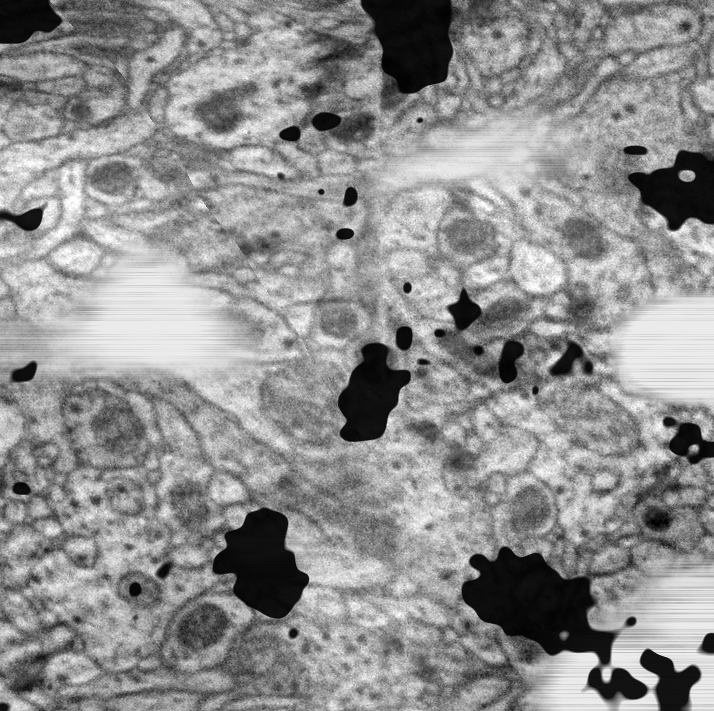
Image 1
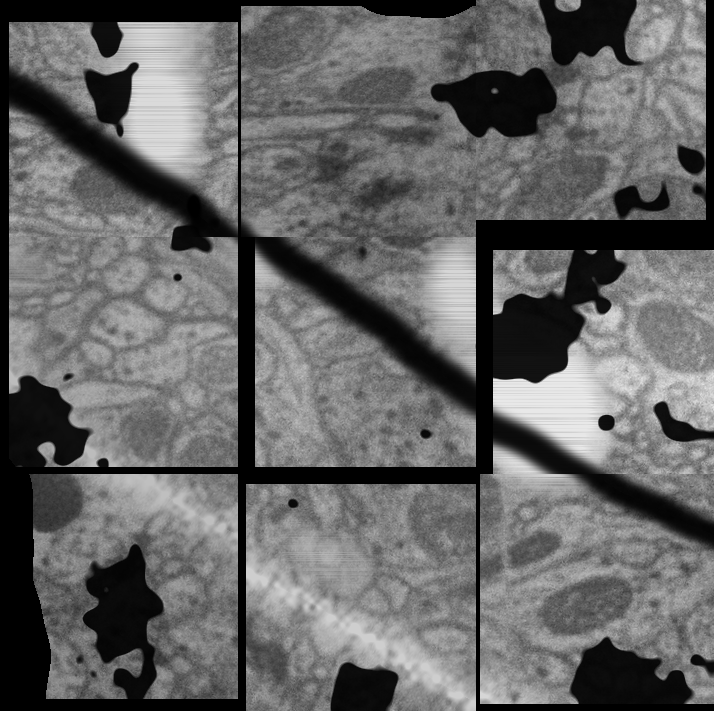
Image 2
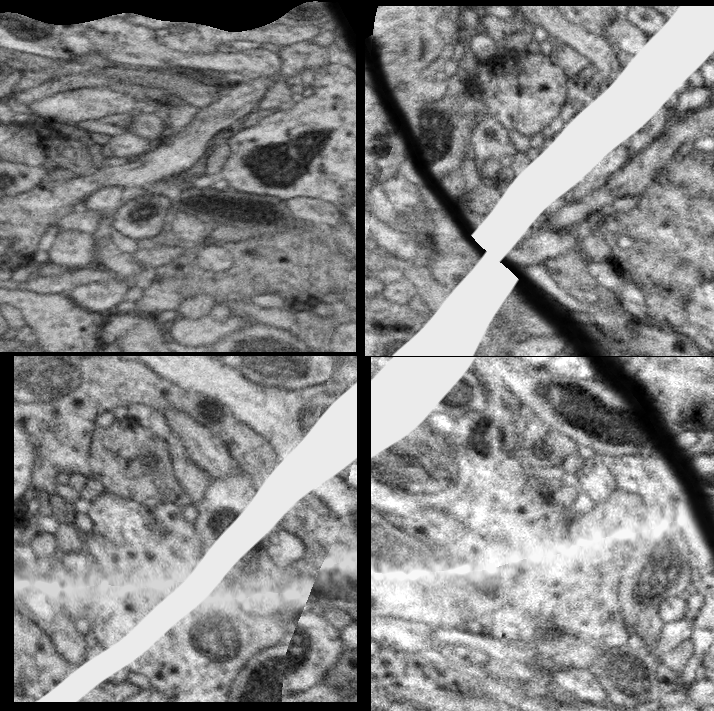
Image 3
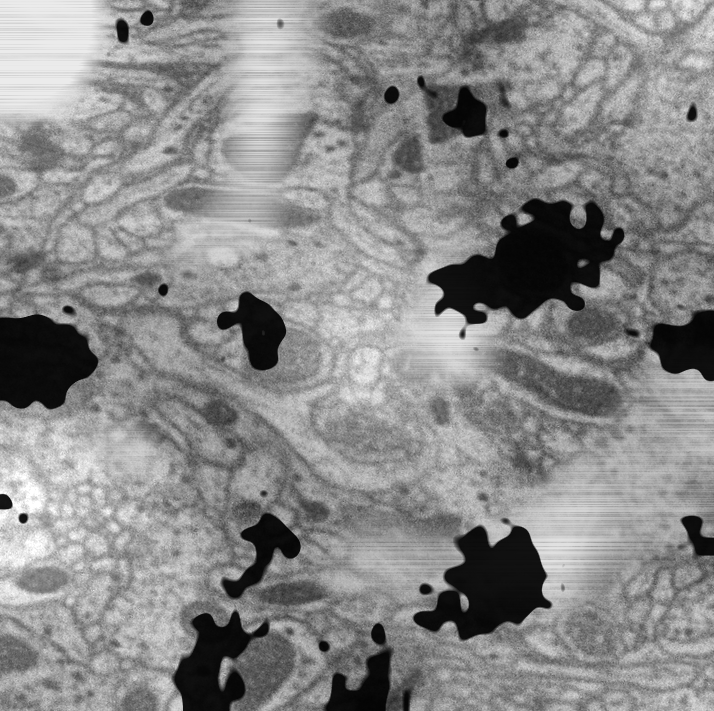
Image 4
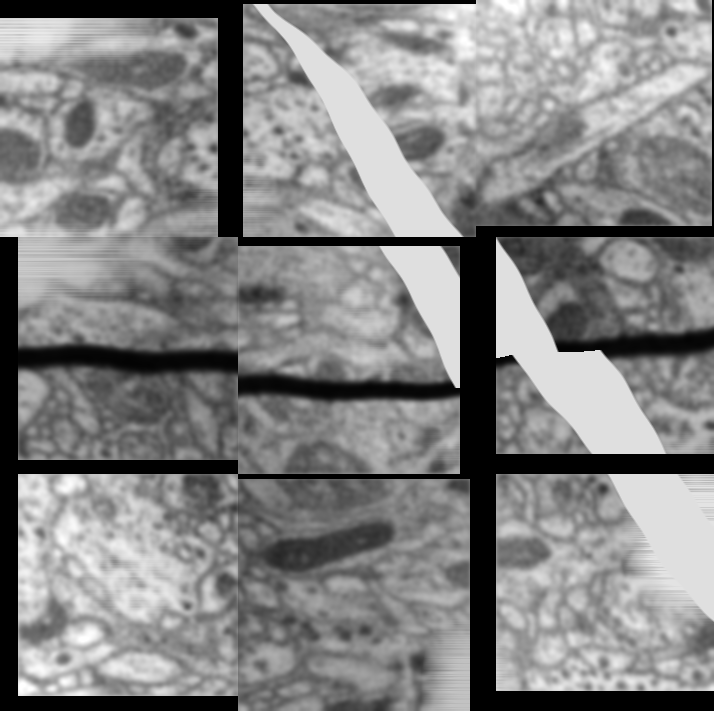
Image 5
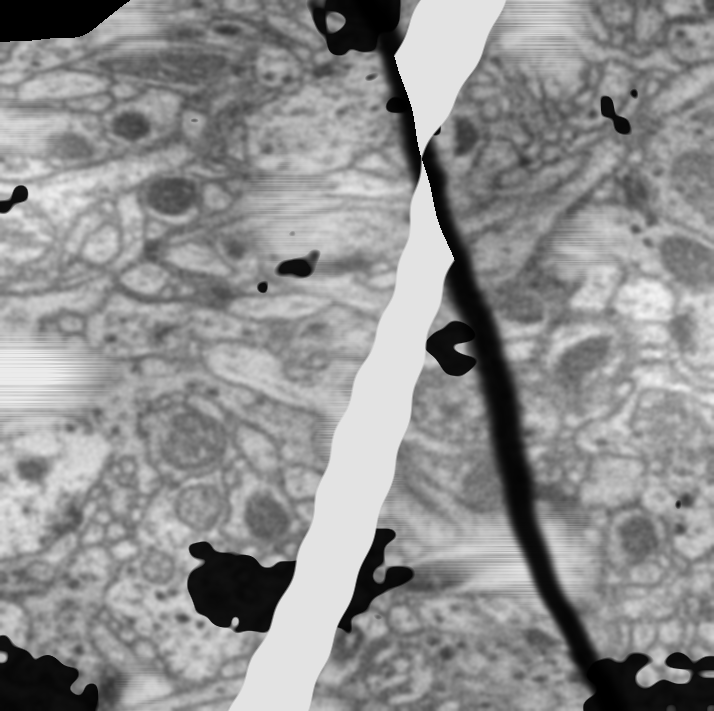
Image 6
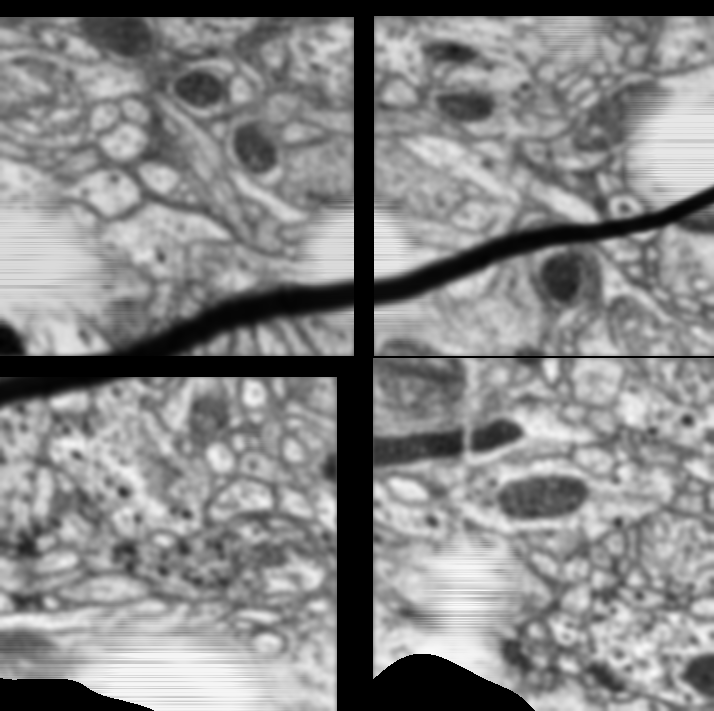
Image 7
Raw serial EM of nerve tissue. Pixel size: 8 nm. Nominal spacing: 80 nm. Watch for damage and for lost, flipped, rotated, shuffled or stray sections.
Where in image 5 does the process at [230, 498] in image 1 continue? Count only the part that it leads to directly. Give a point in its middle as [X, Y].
[236, 446]

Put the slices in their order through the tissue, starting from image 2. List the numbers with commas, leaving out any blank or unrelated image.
2, 7, 5, 6, 1, 3, 4

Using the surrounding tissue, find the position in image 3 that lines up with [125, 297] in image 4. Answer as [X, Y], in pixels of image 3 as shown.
[111, 296]

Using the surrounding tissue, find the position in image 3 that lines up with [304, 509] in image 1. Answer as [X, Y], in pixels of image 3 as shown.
[379, 553]

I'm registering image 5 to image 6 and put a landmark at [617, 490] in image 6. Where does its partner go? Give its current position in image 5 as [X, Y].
[547, 444]

